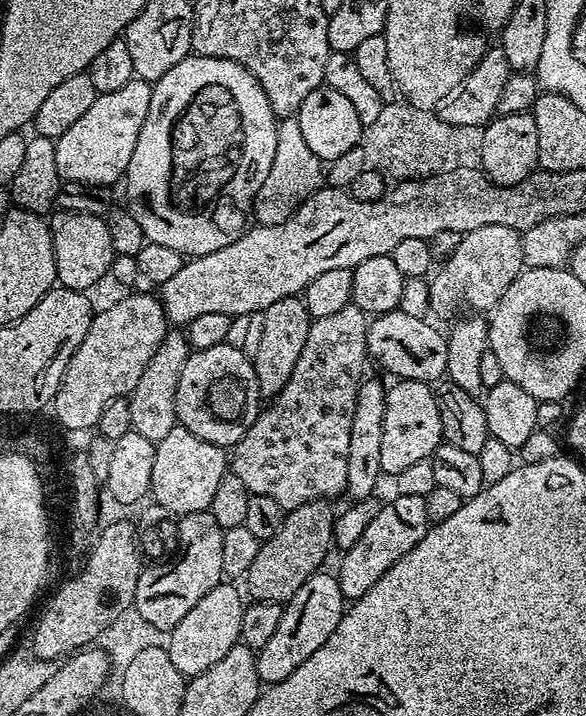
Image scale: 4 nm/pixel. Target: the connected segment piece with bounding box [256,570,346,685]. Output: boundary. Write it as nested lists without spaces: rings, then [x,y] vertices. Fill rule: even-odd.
[[[328,570],[315,572],[306,582],[302,582],[298,594],[294,594],[284,604],[282,618],[278,621],[278,630],[270,637],[270,642],[256,652],[256,665],[261,681],[265,685],[277,684],[282,678],[288,678],[318,646],[338,630],[338,622],[346,611],[346,601],[340,589],[339,579]]]

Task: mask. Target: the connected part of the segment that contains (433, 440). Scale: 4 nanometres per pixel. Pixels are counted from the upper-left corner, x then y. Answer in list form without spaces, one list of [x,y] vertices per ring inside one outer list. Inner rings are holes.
[[[402,380],[393,383],[393,385],[393,388],[389,387],[387,389],[386,418],[382,426],[382,473],[384,474],[404,472],[407,468],[422,463],[423,460],[425,463],[431,457],[432,451],[442,443],[440,434],[442,422],[438,418],[435,391],[422,380]]]

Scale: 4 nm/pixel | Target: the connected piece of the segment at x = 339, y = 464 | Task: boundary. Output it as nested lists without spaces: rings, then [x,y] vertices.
[[[347,304],[342,306],[342,310],[338,310],[335,314],[326,314],[326,318],[315,318],[310,326],[310,334],[306,334],[306,346],[302,346],[302,354],[298,354],[298,363],[294,365],[294,372],[290,374],[290,378],[278,395],[271,397],[272,404],[263,409],[256,421],[250,426],[250,430],[246,430],[246,434],[230,452],[230,470],[234,474],[238,474],[238,478],[242,478],[242,486],[246,486],[246,490],[254,496],[269,496],[274,498],[274,502],[278,502],[278,506],[282,506],[286,510],[291,510],[302,506],[306,502],[314,502],[315,500],[331,501],[332,496],[336,496],[339,492],[343,493],[348,486],[348,478],[346,474],[346,454],[350,454],[350,422],[354,422],[354,402],[356,395],[360,389],[362,381],[365,379],[364,360],[369,359],[368,355],[368,325],[370,323],[369,313],[363,312],[357,304]]]

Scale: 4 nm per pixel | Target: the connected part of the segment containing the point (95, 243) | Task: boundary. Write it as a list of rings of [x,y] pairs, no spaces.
[[[60,210],[51,217],[50,227],[56,259],[56,278],[63,287],[89,290],[103,276],[107,277],[111,273],[114,253],[105,217]]]

